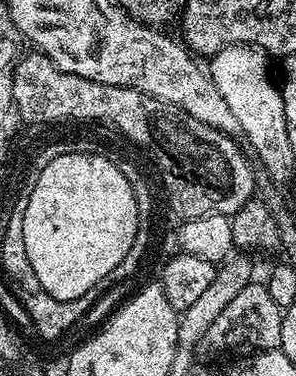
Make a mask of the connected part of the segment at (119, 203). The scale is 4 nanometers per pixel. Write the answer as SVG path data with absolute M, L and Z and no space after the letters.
M83 152L68 153L49 161L43 171L36 175L33 183L34 188L31 189L30 196L25 196L24 199L27 205L24 211L24 249L28 249L28 261L32 264L32 273L36 273L36 281L40 281L42 290L58 301L70 302L87 292L96 281L108 277L108 273L112 273L112 269L116 269L116 265L124 261L130 249L130 235L134 235L134 199L130 199L130 187L126 187L126 179L122 179L122 175L118 175L118 171L110 167L110 163L102 163L102 159L85 159Z

